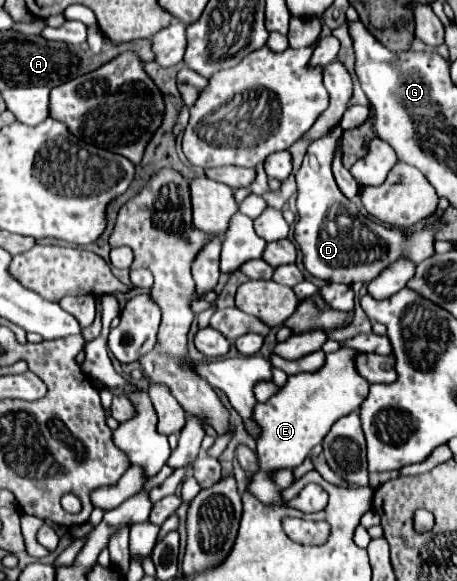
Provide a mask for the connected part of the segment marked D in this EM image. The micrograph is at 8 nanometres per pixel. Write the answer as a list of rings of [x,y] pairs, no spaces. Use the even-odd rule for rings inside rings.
[[[336,126],[326,138],[320,138],[308,146],[306,158],[296,172],[298,184],[298,220],[294,224],[294,240],[302,250],[304,268],[320,280],[338,282],[338,284],[356,284],[356,282],[372,282],[382,270],[398,262],[400,258],[418,264],[434,254],[432,230],[416,230],[404,232],[402,228],[388,228],[380,222],[362,216],[362,212],[352,204],[336,186],[330,164],[334,156],[334,148],[338,138],[342,136],[342,128]]]

